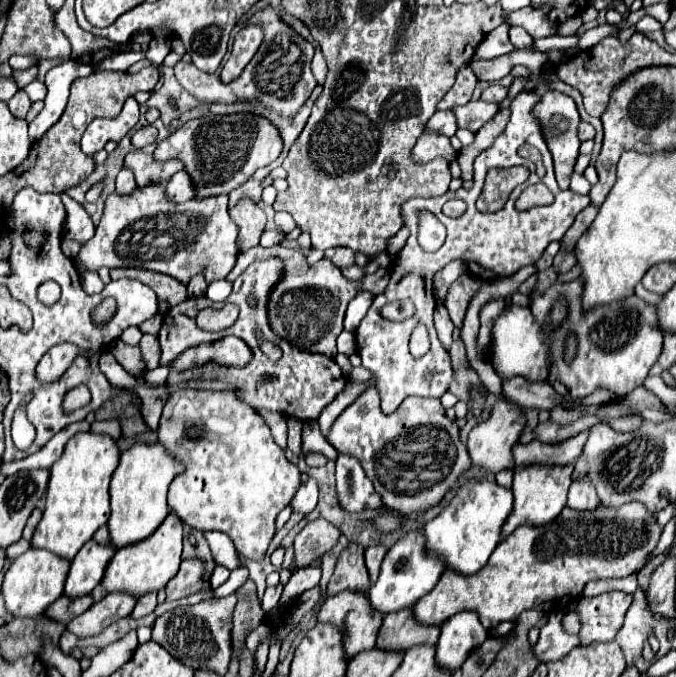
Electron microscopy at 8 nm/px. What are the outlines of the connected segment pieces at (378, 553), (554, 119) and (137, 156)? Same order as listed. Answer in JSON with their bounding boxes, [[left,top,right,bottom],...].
[[366,545,388,583],[536,91,580,189],[124,151,184,185]]

